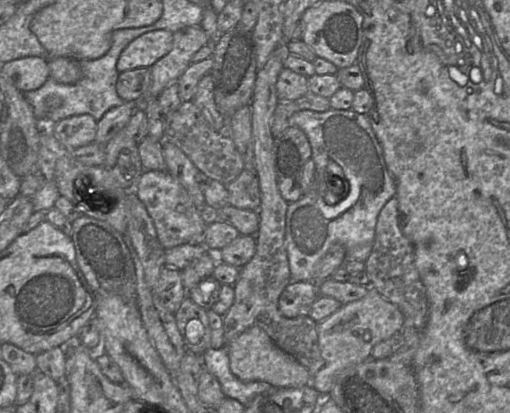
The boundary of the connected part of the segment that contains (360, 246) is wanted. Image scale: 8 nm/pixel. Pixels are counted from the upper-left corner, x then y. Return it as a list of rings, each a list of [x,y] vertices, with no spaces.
[[[330,108],[325,112],[302,110],[291,116],[289,126],[303,130],[309,140],[312,149],[311,159],[315,164],[315,183],[314,188],[298,201],[289,203],[286,213],[285,244],[291,281],[313,281],[319,260],[334,244],[342,244],[346,248],[346,260],[365,263],[372,251],[378,215],[384,205],[396,197],[396,184],[368,115],[359,114],[352,109]]]

